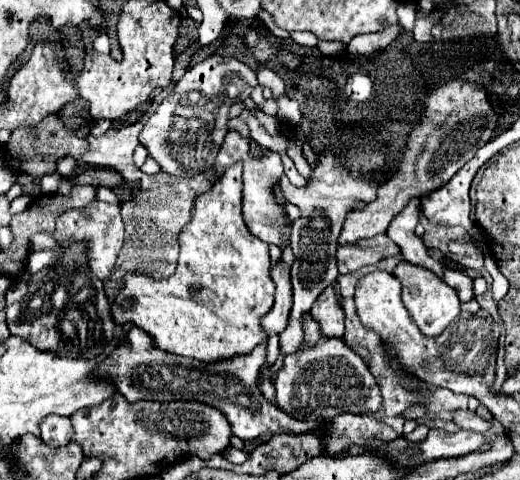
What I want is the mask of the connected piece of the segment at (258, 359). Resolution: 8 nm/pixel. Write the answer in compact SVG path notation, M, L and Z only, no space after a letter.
M133 327L127 333L129 345L115 351L103 365L95 369L99 375L107 375L115 381L119 393L127 401L139 401L139 399L151 399L151 401L201 401L215 409L219 409L233 433L243 439L251 441L267 431L271 433L305 433L325 423L325 419L311 419L311 421L299 421L291 417L289 413L283 413L275 403L267 401L263 393L259 391L257 377L259 369L265 363L267 357L267 343L257 345L251 353L243 357L231 357L231 361L213 361L203 363L189 357L179 357L161 349L155 349L155 343L147 337L147 333L139 327Z

